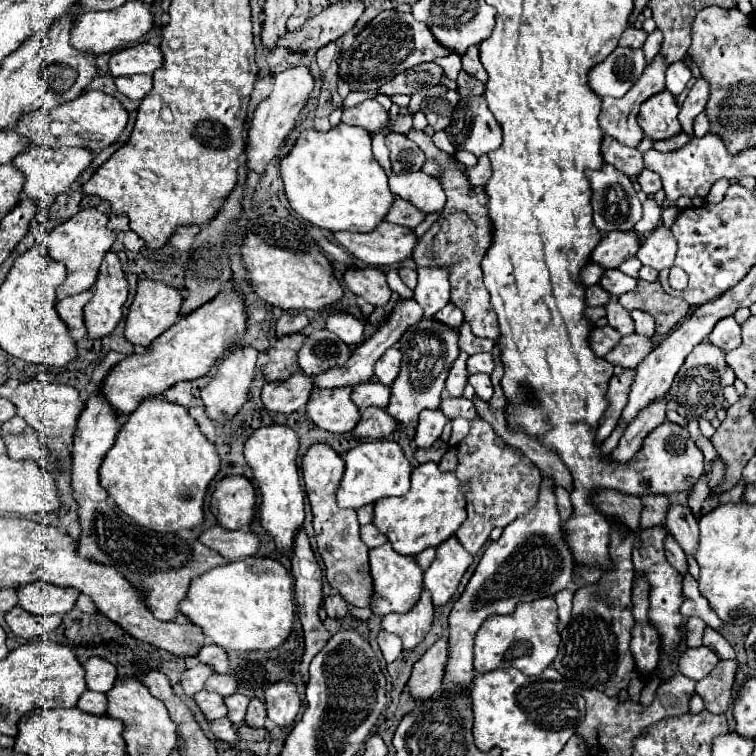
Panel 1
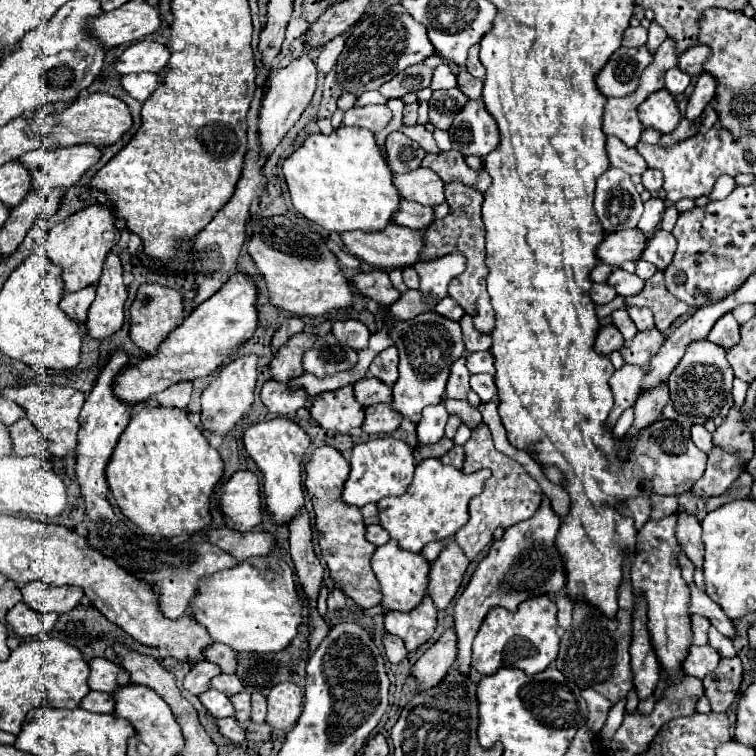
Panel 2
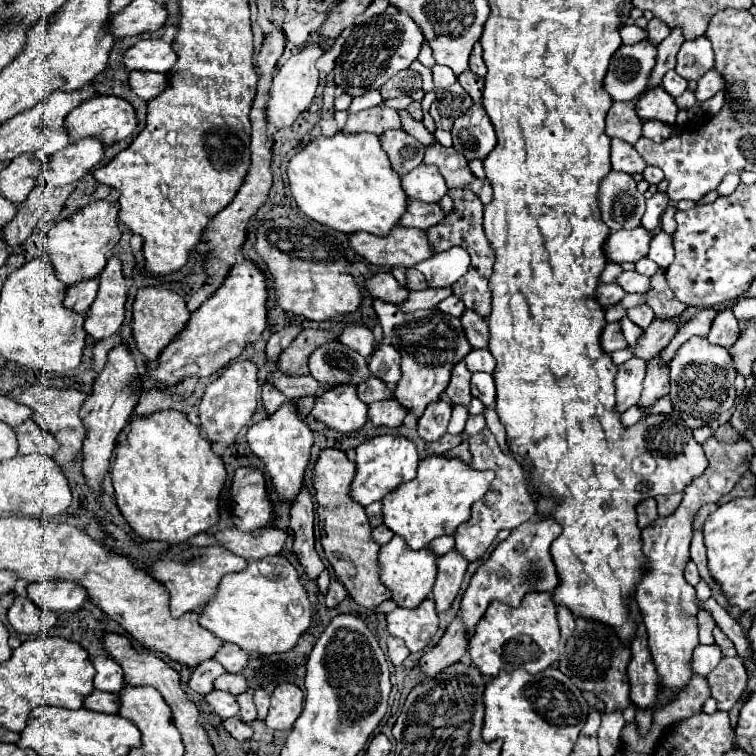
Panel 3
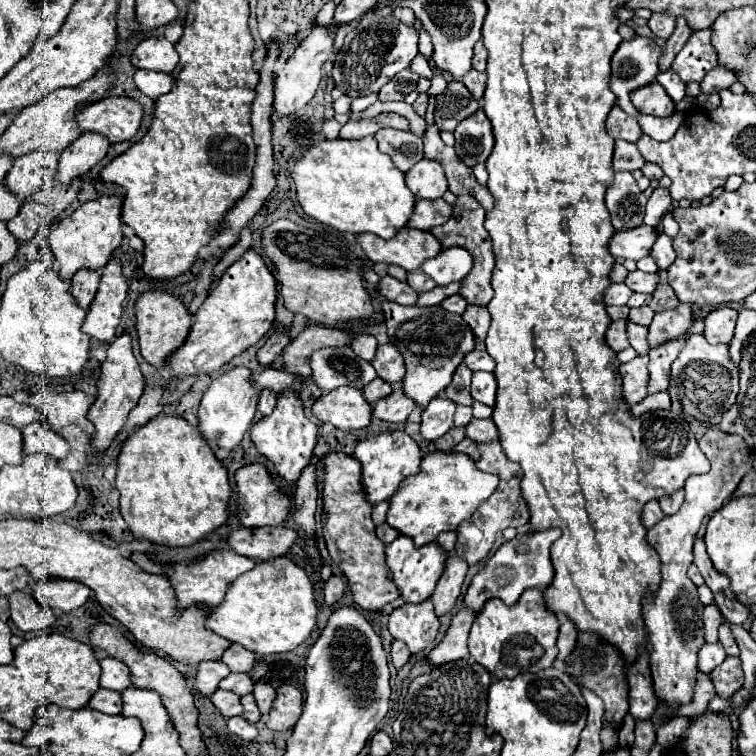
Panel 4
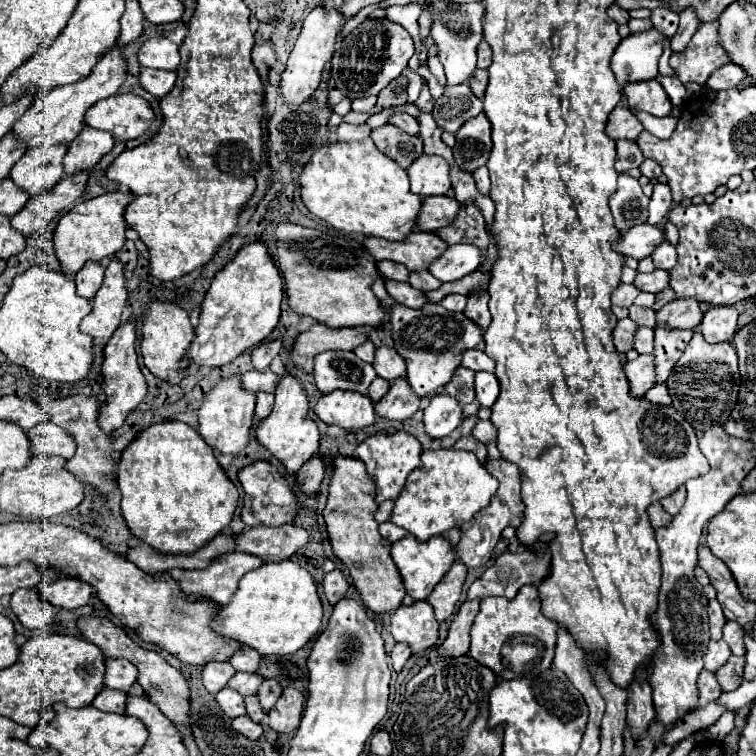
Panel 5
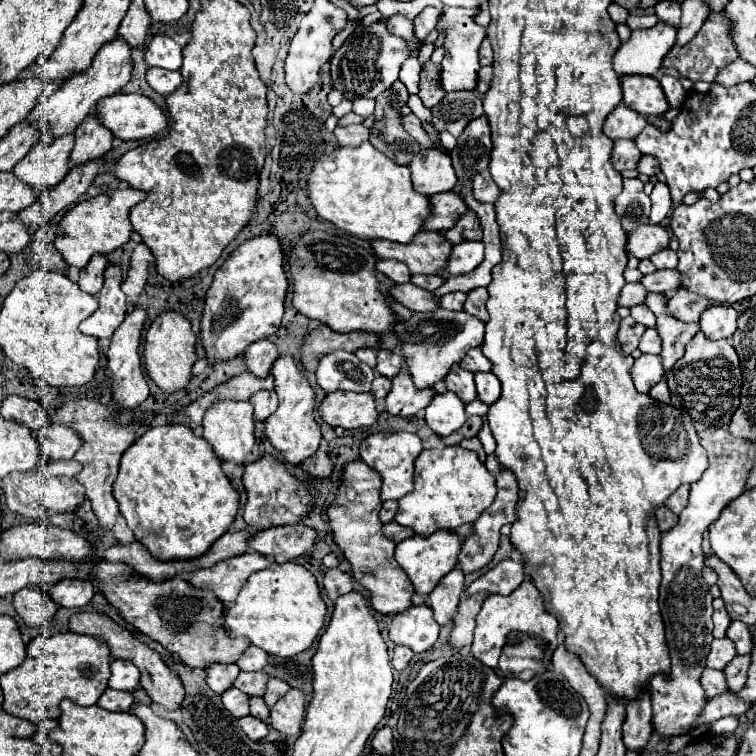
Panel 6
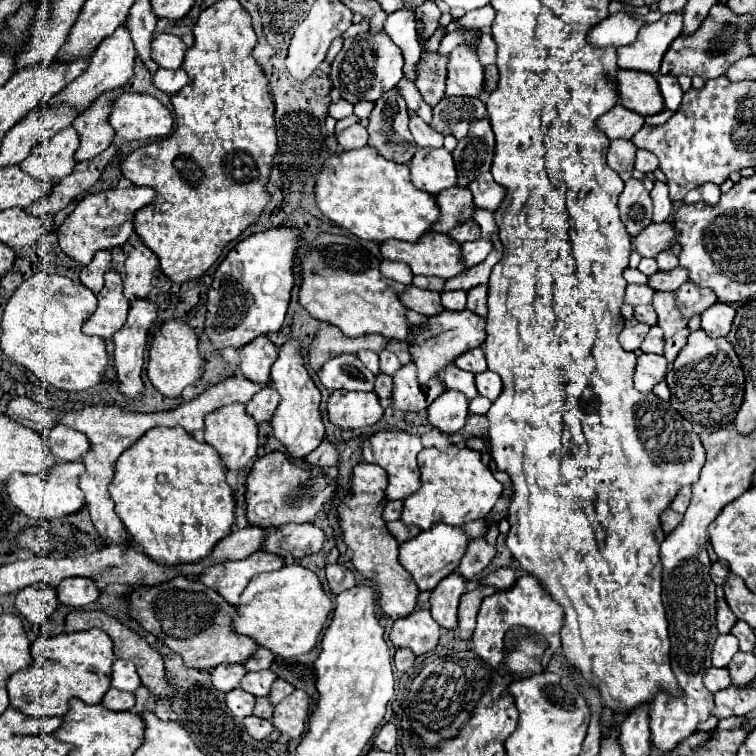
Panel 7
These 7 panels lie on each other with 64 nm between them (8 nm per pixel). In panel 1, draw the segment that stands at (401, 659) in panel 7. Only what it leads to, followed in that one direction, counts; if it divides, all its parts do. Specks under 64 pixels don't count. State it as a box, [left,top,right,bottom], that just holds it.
[376,630,402,662]

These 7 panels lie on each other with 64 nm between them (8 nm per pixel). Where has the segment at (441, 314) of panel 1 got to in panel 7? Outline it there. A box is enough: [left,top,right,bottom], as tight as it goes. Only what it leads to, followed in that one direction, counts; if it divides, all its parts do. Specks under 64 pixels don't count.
[442,290,466,310]

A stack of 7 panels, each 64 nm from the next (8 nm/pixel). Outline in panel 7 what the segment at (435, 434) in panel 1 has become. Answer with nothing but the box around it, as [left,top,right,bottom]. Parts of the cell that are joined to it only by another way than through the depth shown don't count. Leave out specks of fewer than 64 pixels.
[428,390,468,434]

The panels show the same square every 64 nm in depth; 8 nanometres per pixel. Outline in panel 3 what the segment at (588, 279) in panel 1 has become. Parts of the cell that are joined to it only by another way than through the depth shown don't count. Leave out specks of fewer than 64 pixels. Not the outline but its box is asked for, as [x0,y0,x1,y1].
[600,262,622,282]

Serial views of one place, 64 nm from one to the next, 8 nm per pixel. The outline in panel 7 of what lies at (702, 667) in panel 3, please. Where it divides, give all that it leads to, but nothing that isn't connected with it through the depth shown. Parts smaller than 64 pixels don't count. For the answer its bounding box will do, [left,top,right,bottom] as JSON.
[712,634,738,668]

